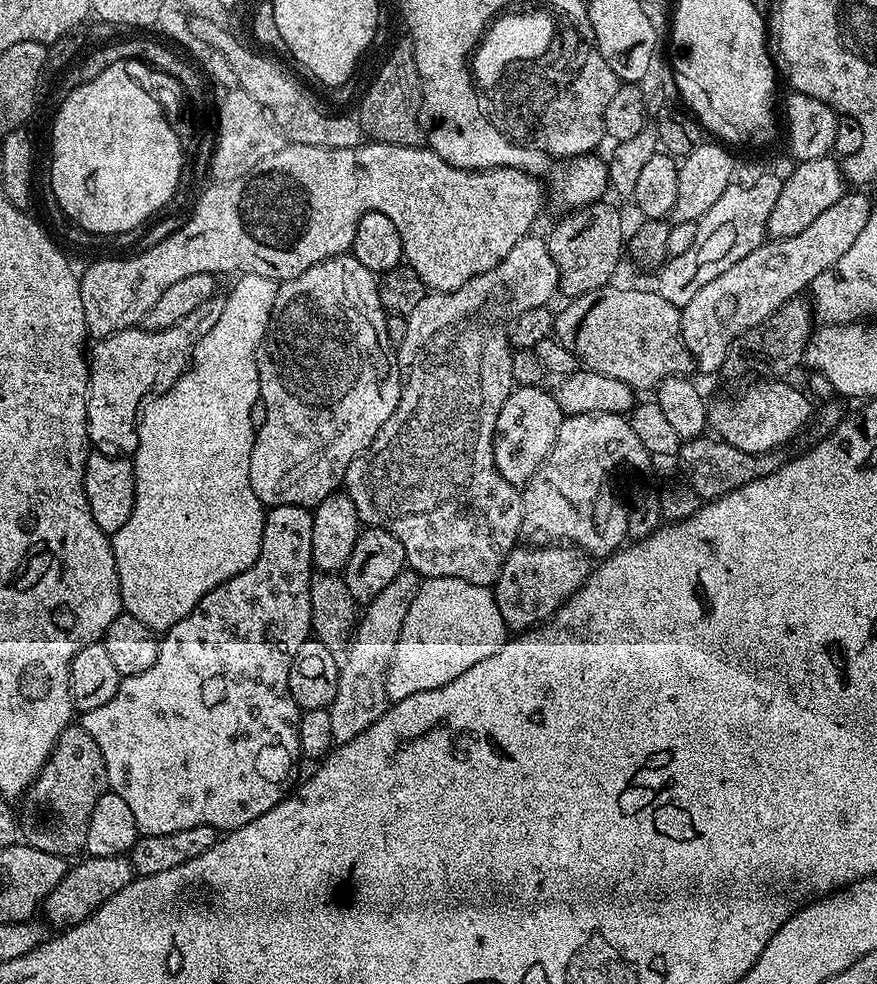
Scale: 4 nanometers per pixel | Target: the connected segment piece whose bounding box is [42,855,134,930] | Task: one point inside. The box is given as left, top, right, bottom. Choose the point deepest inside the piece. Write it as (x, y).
(87, 886)

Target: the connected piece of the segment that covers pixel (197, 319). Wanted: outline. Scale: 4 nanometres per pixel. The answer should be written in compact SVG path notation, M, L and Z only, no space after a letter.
M217 294L213 296L212 299L204 302L202 306L198 306L198 310L194 310L194 314L190 314L186 318L182 318L172 328L165 328L163 330L149 330L143 326L127 328L121 332L114 333L113 336L105 336L97 339L95 343L91 345L90 371L88 373L88 439L97 449L103 450L109 454L135 453L135 450L138 447L138 430L136 429L136 425L138 423L138 417L142 411L142 405L145 403L146 397L149 394L155 392L162 393L165 392L167 388L172 388L174 386L174 382L178 382L180 375L188 371L188 366L192 362L192 351L196 349L196 344L202 337L204 337L206 334L210 334L210 326L217 324L218 317L222 315L222 310L224 309L224 301L225 297L223 295Z

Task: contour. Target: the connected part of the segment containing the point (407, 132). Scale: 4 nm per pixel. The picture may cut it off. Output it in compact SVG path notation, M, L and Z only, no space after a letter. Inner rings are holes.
M411 43L391 49L385 56L388 57L385 58L384 65L377 70L372 85L365 90L364 97L360 100L360 126L365 137L375 143L419 148L425 143L424 131L420 125L422 86Z

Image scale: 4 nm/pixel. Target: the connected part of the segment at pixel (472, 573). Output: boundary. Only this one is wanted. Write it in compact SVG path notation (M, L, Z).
M529 234L517 242L514 250L510 250L510 254L506 254L506 258L498 262L494 270L486 270L486 274L470 278L466 286L453 292L429 291L422 298L422 302L418 302L416 309L406 317L405 324L408 325L404 328L404 341L401 344L399 341L398 344L398 363L402 373L398 406L394 414L390 414L386 426L378 430L378 438L374 438L371 446L358 459L350 462L344 475L342 488L354 502L354 510L358 510L361 521L365 525L384 528L396 535L398 542L402 542L404 547L407 567L422 578L462 578L478 586L495 585L506 558L521 539L522 518L520 516L524 512L524 497L521 489L517 485L506 482L506 478L498 474L498 466L494 466L494 426L498 422L498 410L502 410L502 402L506 402L506 398L512 393L514 387L510 374L510 362L514 349L508 342L508 329L518 313L545 307L549 303L548 299L554 294L557 295L559 286L560 271L550 254L547 239L540 237L539 240L536 234Z

